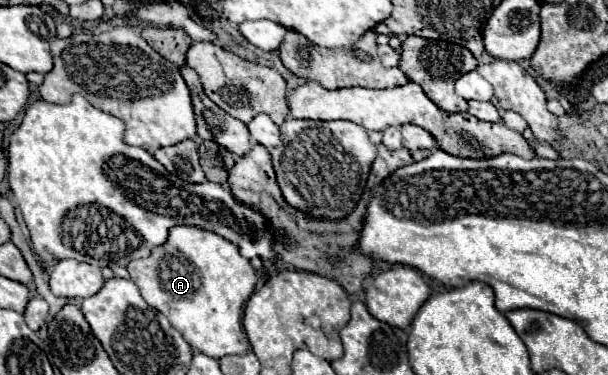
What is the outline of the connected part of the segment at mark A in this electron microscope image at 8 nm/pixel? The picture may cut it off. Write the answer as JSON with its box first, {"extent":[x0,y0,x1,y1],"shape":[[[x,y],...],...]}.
{"extent":[127,226,255,358],"shape":[[[173,226],[165,244],[153,248],[149,258],[127,264],[141,296],[183,334],[195,352],[211,358],[247,354],[249,340],[241,326],[243,306],[255,290],[255,270],[237,250],[237,244],[199,226]]]}

